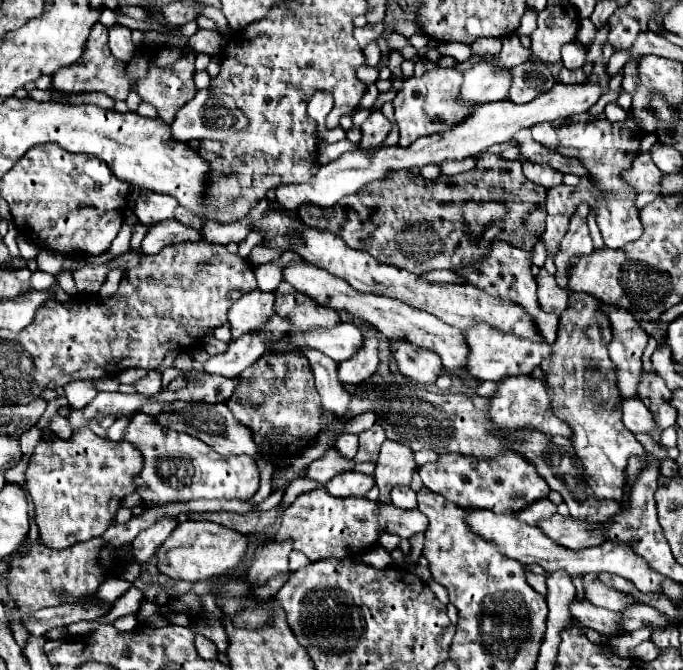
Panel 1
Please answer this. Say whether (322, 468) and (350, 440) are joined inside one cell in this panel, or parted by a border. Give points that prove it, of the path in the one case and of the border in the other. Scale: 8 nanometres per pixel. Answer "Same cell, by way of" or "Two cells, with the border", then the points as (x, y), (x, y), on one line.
Two cells, with the border (334, 448), (338, 450), (338, 452), (343, 457), (346, 457), (350, 460), (353, 459)

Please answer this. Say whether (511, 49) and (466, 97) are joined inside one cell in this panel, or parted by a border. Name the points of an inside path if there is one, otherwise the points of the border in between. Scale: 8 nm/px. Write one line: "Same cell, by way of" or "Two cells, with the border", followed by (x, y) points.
Two cells, with the border (463, 74), (465, 73), (465, 71), (472, 69), (473, 67), (475, 67), (475, 65), (481, 62), (493, 64), (498, 67), (504, 67), (508, 70)

